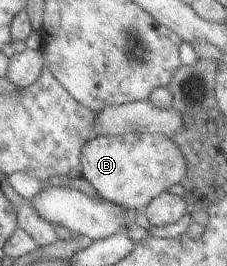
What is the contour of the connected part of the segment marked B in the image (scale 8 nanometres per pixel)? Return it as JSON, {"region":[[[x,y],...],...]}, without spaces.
{"region":[[[153,133],[95,135],[81,145],[79,162],[81,177],[93,187],[98,197],[135,213],[145,208],[159,193],[180,184],[187,169],[185,155],[173,139]]]}

